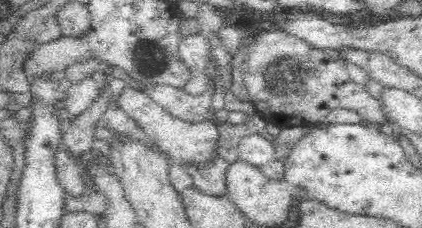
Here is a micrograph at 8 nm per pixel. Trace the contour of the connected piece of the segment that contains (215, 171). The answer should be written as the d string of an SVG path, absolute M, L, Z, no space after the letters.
M217 159L211 167L197 167L185 165L185 170L191 175L194 188L205 195L226 197L227 195L227 169L230 163L223 159Z

